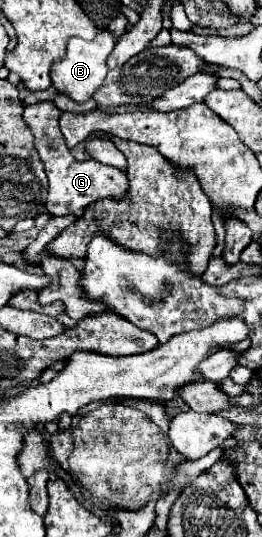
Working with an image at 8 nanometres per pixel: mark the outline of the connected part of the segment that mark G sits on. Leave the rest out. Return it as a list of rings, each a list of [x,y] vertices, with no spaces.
[[[41,101],[35,105],[27,105],[23,111],[25,123],[33,131],[35,137],[35,149],[39,151],[39,157],[43,161],[47,179],[49,179],[49,197],[45,201],[45,207],[51,215],[75,215],[81,217],[87,207],[91,207],[99,199],[111,199],[121,201],[127,197],[129,181],[127,175],[111,165],[103,165],[95,159],[89,161],[77,161],[71,151],[65,151],[65,141],[59,131],[59,117],[61,111],[51,101]]]

